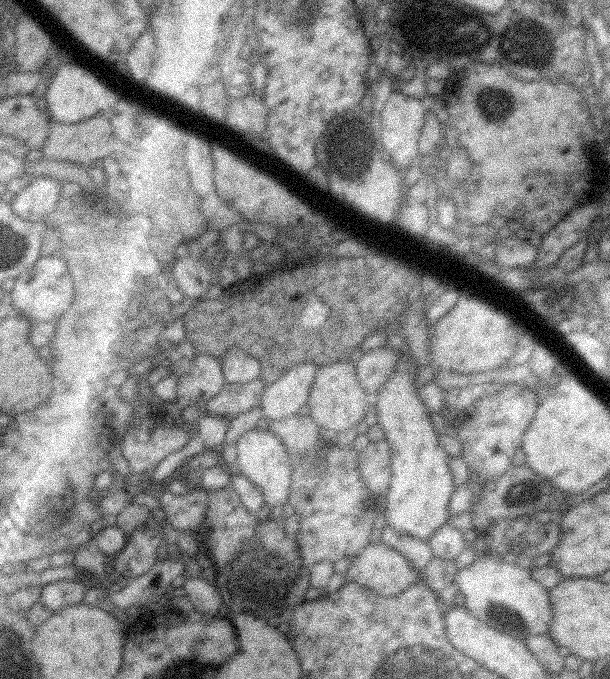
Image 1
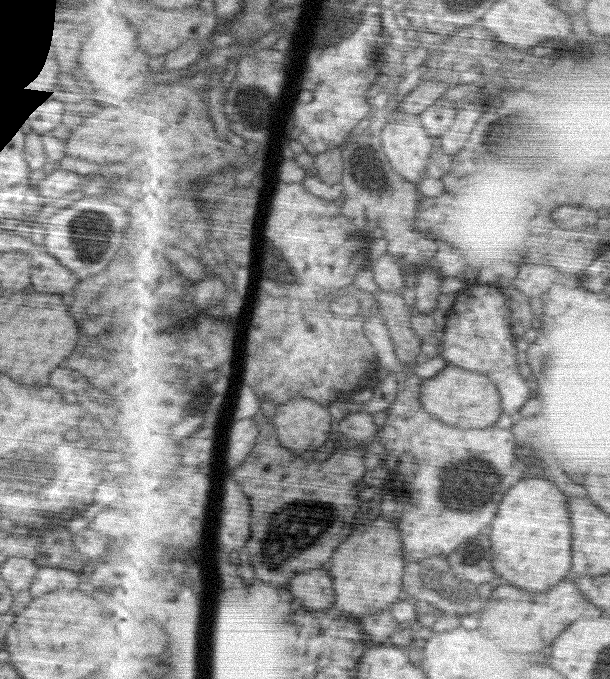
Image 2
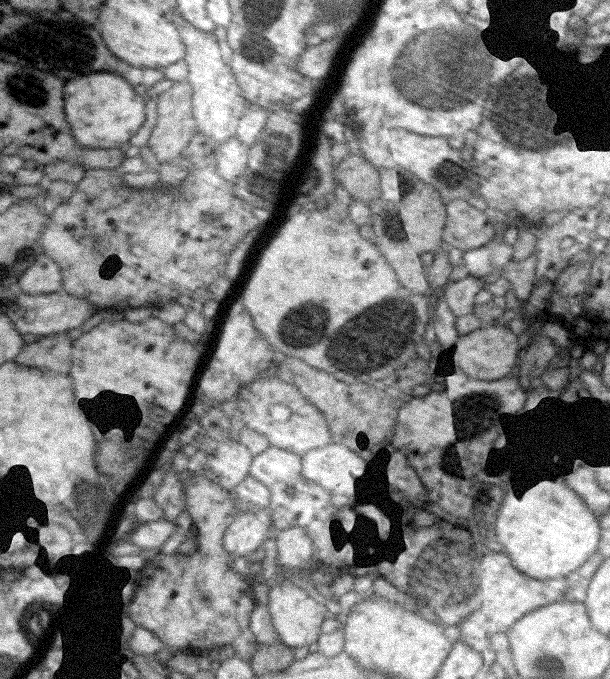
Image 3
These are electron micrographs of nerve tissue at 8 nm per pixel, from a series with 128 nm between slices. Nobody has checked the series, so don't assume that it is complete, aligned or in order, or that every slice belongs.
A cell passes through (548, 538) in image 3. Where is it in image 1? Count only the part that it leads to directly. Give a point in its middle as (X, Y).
(571, 442)

